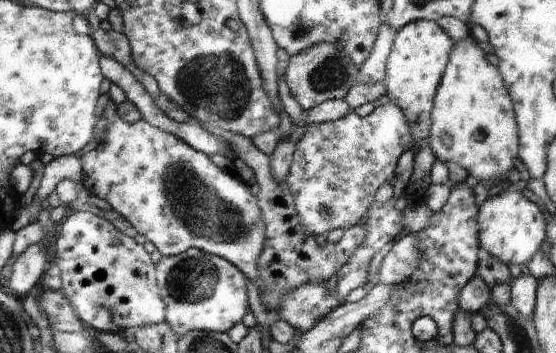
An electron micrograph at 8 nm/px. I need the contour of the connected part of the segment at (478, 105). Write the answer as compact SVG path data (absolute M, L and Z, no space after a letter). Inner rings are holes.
M471 34L463 40L458 40L455 44L439 83L439 90L437 90L437 96L435 96L435 108L430 119L433 124L433 129L430 131L430 147L437 158L437 162L431 170L431 180L436 185L452 187L445 163L447 161L460 164L468 172L469 178L473 178L477 182L486 182L486 180L497 182L499 178L503 178L513 168L513 162L517 158L517 150L521 148L514 101L511 100L509 90L502 79L502 73L499 72L497 66L487 62L485 52L477 46L477 42L471 38ZM443 134L451 136L451 144L448 146L445 146L441 140Z

